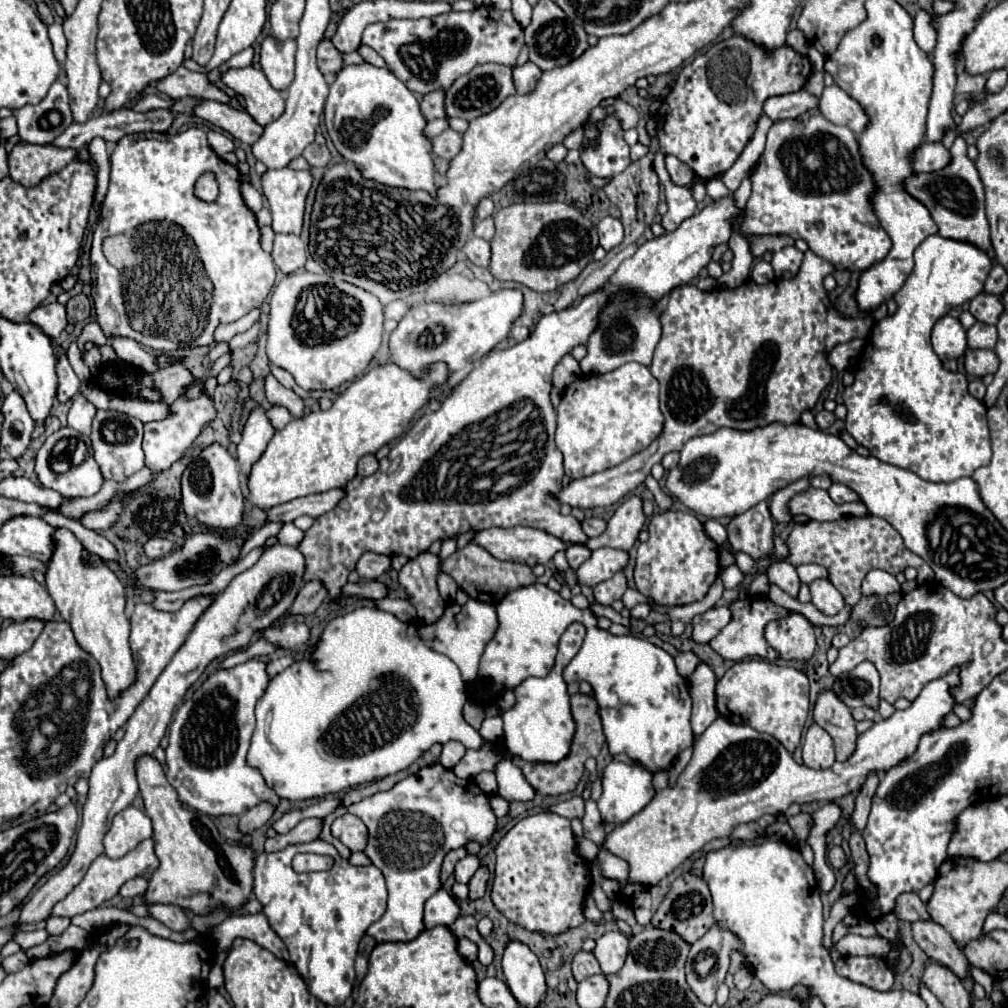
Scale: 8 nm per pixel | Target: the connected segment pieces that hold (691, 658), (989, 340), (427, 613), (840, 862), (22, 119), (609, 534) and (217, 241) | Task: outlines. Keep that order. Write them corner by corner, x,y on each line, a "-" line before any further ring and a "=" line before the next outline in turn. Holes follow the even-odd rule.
679,652
679,654
675,656
675,664
677,664
677,668
679,668
679,674
685,676
685,678
691,676
701,662
703,662
703,660
701,660
695,652
=
975,322
967,330
967,344
973,350
993,350
997,344
997,328
983,322
=
421,552
399,570
399,584
411,596
419,618
425,624
435,624
445,612
445,602
437,590
437,576
441,572
441,556
=
831,846
829,852
827,852
827,860
833,868
843,868
845,866
845,854
843,854
843,848
841,846
=
55,82
39,104
27,104
17,110
21,140
29,144
49,144
73,122
67,88
=
629,496
613,514
613,518
607,522
607,530
591,538
587,542
587,548
597,550
603,546
619,548
619,550
631,550
637,542
637,536
645,524
645,516
641,510
641,498
=
191,128
189,132
181,132
181,134
175,134
175,136
169,136
169,140
155,140
155,138
145,138
145,136
123,136
113,154
111,154
111,182
109,182
109,192
107,192
107,198
103,202
103,210
101,210
101,222
97,224
95,228
95,238
93,238
93,248
91,248
91,266
95,268
93,274
95,274
95,294
93,294
93,300
95,300
95,310
97,310
97,322
101,326
101,330
105,332
107,338
111,336
127,336
127,338
133,338
137,340
139,344
145,344
153,350
161,350
161,352
175,352
179,348
189,348
189,346
213,346
213,332
219,324
227,324
227,322
235,322
239,318
243,318
247,312
251,312
253,308
259,308
265,298
269,296
273,284
275,284
275,264
271,262
271,254
267,254
261,244
259,244
259,228
257,228
257,220
255,220
255,214
247,208
247,204
243,202
241,198
241,174
235,166
223,162
209,146
207,142
207,133
199,128
-
203,172
215,172
215,176
219,176
219,198
211,204
207,202
201,202
193,196
193,184
195,180
203,174
-
143,230
143,242
133,242
133,252
135,252
135,244
139,248
139,260
135,264
131,264
129,268
115,268
107,262
107,258
103,256
101,252
101,242
107,238
107,236
115,236
115,234
123,234
123,232
141,232

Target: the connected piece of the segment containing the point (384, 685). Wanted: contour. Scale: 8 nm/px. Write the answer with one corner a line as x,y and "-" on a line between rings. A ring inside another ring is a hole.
355,608
353,612
347,612
343,616
337,616
333,618
325,630
321,632
321,638
315,646
315,650
307,656
303,656
301,660
293,662
287,670
279,672
275,678
271,678
271,684
269,688
265,690
263,698
257,702
257,708
255,708
255,714
257,714
257,726
255,726
255,732
253,732
253,738
251,738
251,748
249,748
249,754
247,754
247,762
255,768
259,768
263,772
263,778
267,780
267,786
273,788
279,798
287,798
287,800
307,800
307,798
321,798
325,794
337,794
337,792
343,792
343,790
349,790
357,784
367,784
367,782
373,782
377,778
383,778
383,776
389,776
389,774
395,774
399,770
405,770
407,766
411,766
427,748
431,748
435,742
439,744
445,744
449,740
457,740
461,742
465,748
469,750
479,750
483,746
493,746
495,742
489,742
485,740
473,726
469,726
463,718
463,706
467,702
467,684
463,682
461,678
461,672
457,668
457,664
453,660
449,660
445,654
439,654
439,652
433,652
425,642
423,638
419,636
417,628
413,628
411,624
405,624
401,622
399,618
395,618
393,614
389,612
383,612
379,608
-
287,696
293,696
293,698
299,698
299,714
303,714
303,736
301,740
297,740
297,736
289,734
285,730
277,730
275,726
275,732
273,732
273,726
271,726
271,718
273,714
277,714
277,710
281,708
279,702
287,700

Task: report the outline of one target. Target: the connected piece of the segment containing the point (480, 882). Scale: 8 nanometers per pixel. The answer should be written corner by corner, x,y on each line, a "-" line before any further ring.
479,870
479,872
475,872
475,876
471,878
471,882
469,882
469,898
471,900
479,900
479,898
483,898
483,894
485,894
485,890
487,890
487,880
489,880
489,872
487,870

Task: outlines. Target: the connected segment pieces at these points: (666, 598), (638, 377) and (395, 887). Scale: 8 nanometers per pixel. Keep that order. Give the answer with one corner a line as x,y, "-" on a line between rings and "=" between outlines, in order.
659,512
649,522
649,540
639,544
635,564
637,590
659,606
683,606
703,600
719,574
717,544
705,534
703,524
689,512
=
627,362
607,374
581,376
565,388
557,406
555,444
563,452
565,474
575,480
621,464
629,456
645,450
661,430
659,382
647,366
=
439,762
423,766
419,772
407,776
399,784
395,784
387,792
377,792
371,798
365,798
357,804
351,806
341,806
329,816
325,816
321,840
331,842
343,858
350,857
350,850
344,846
333,834
331,834
331,822
341,816
341,814
355,814
359,816
365,826
369,828
369,842
365,848
365,854
371,858
371,862
383,872
387,890
389,890
389,900
387,900
387,910
385,914
373,922
367,930
369,936
373,936
377,942
407,942
415,940
419,932
423,932
423,904
429,896
433,896
441,886
439,886
439,872
441,872
441,862
443,856
455,848
467,846
471,840
485,846
491,842
493,834
497,832
497,816
491,808
489,794
485,794
473,780
461,780
457,778
451,770
443,768

